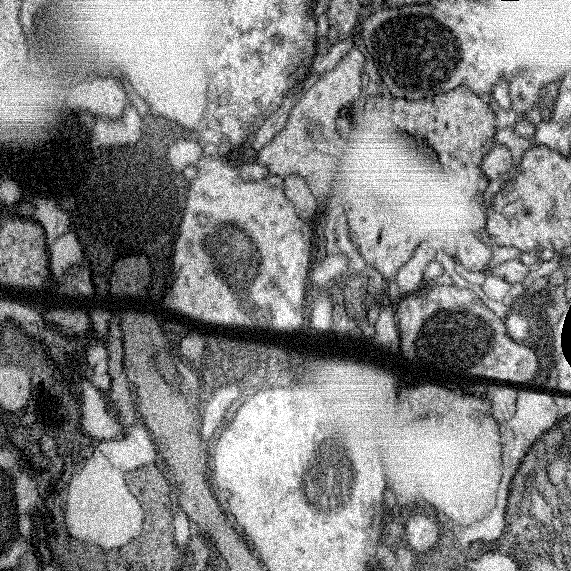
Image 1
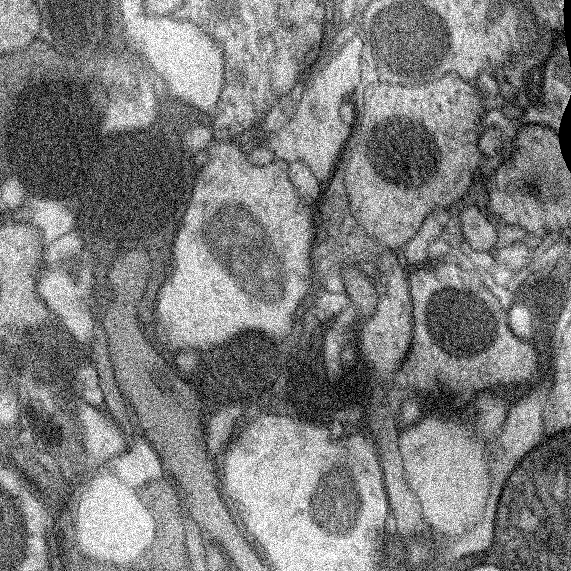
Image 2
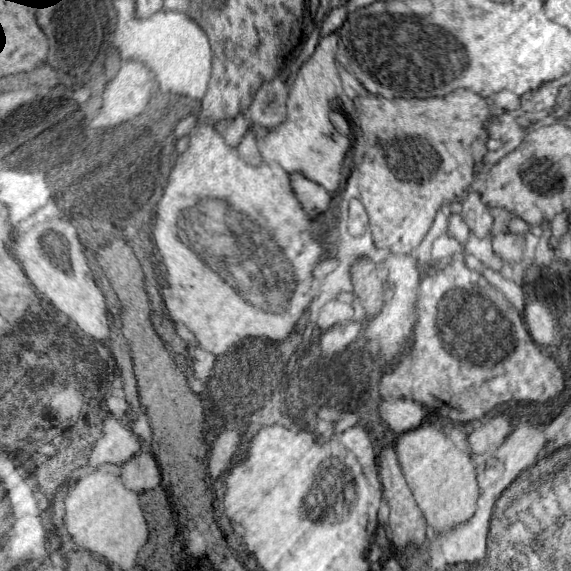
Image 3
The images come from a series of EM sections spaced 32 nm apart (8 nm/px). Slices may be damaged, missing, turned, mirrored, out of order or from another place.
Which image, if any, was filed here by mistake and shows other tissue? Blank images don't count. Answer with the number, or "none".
none

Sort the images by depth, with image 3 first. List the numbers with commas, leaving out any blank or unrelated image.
3, 2, 1

